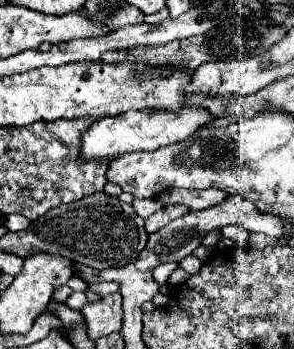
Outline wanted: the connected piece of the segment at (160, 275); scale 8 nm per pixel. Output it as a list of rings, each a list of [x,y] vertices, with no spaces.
[[[164,263],[164,265],[156,267],[156,269],[154,269],[154,281],[156,281],[158,285],[164,285],[164,283],[168,281],[170,273],[172,273],[176,267],[178,267],[178,263]]]

